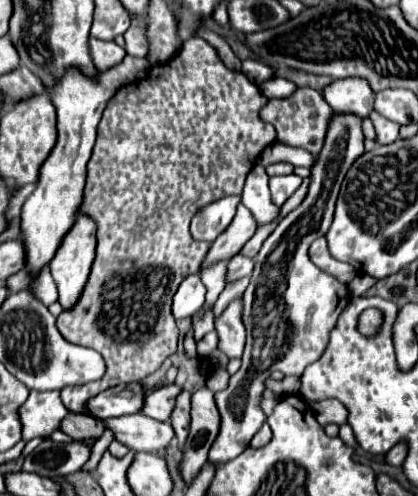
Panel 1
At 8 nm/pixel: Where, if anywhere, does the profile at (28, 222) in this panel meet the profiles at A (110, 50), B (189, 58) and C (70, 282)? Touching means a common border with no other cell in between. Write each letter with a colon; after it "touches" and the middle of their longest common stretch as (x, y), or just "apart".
A: touches (115, 65)
B: touches (96, 134)
C: touches (62, 240)

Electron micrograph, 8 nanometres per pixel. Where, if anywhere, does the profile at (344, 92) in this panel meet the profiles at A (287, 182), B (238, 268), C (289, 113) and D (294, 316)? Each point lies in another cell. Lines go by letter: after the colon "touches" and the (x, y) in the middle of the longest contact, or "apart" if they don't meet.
A: apart
B: apart
C: touches (326, 101)
D: touches (349, 112)

